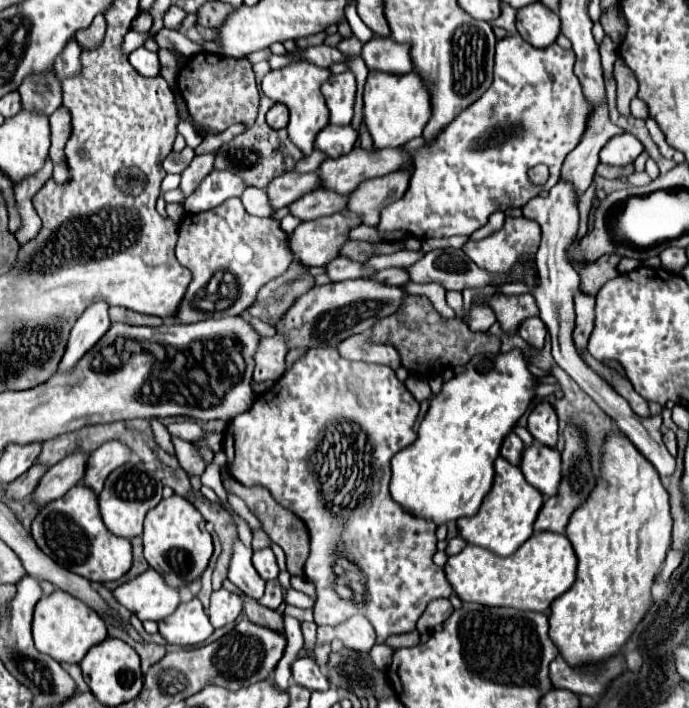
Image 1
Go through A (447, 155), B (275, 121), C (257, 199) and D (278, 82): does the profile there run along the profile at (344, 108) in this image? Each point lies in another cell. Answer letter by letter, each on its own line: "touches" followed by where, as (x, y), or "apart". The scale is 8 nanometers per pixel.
A: apart
B: apart
C: apart
D: touches (324, 99)

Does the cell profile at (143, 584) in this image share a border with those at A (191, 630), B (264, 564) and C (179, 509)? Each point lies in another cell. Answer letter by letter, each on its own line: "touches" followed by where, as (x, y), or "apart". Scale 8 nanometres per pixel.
A: touches (171, 613)
B: apart
C: touches (164, 579)

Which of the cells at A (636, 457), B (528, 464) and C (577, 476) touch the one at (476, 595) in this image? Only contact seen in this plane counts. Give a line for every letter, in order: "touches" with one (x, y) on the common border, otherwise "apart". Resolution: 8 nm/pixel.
A: touches (575, 571)
B: apart
C: touches (549, 531)

